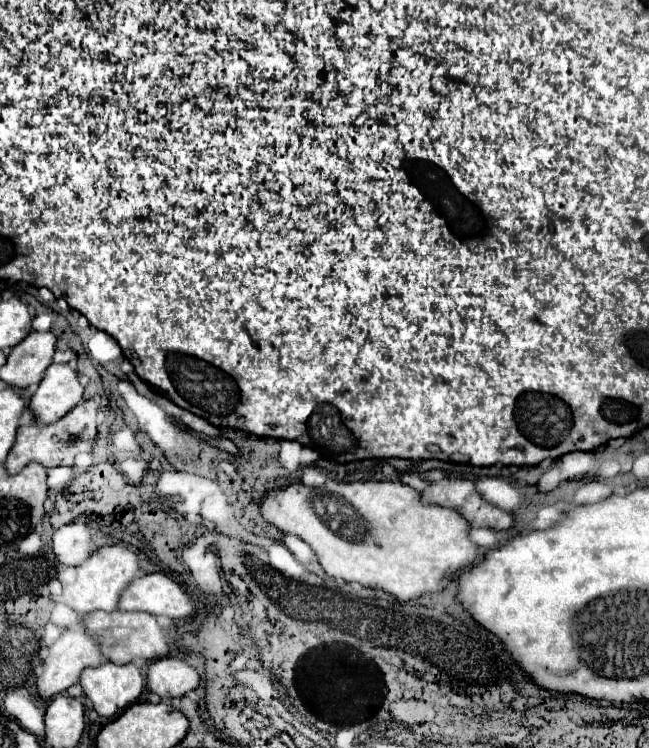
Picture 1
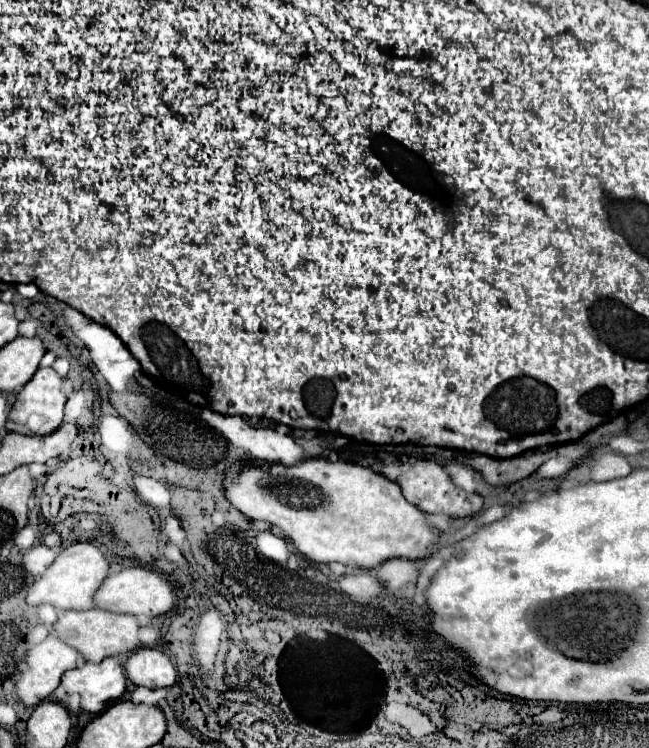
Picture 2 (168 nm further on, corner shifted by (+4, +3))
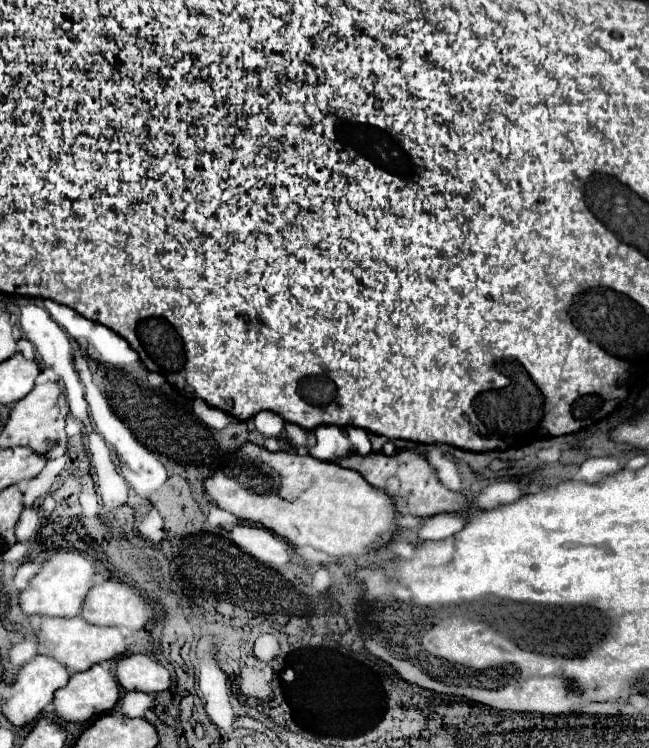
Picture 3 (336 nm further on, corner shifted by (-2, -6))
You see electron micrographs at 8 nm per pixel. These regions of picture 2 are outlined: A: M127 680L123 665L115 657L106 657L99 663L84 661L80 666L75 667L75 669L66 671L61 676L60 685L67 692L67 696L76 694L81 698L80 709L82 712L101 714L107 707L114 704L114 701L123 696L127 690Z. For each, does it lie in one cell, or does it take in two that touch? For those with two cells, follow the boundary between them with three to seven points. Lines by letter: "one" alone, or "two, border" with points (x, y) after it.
A: one

